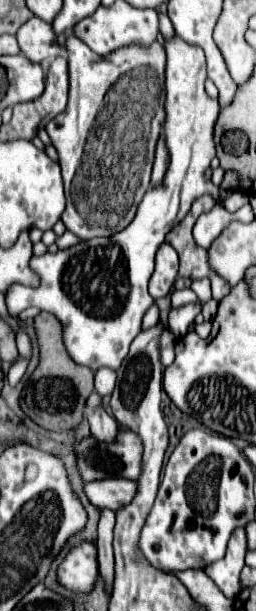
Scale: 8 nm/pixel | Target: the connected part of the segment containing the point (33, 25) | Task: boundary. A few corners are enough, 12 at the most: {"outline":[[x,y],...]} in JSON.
{"outline":[[37,16],[19,28],[23,56],[39,64],[65,52]]}

